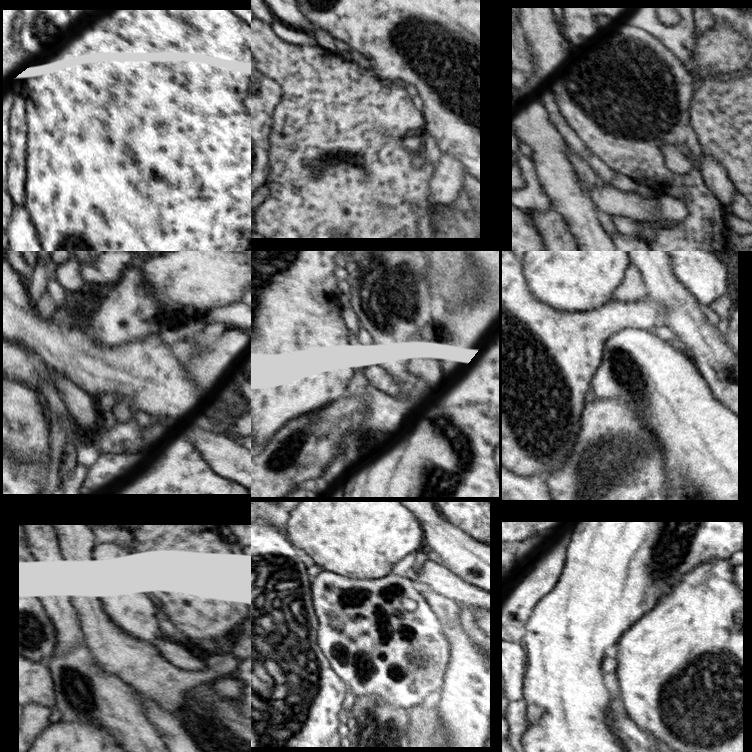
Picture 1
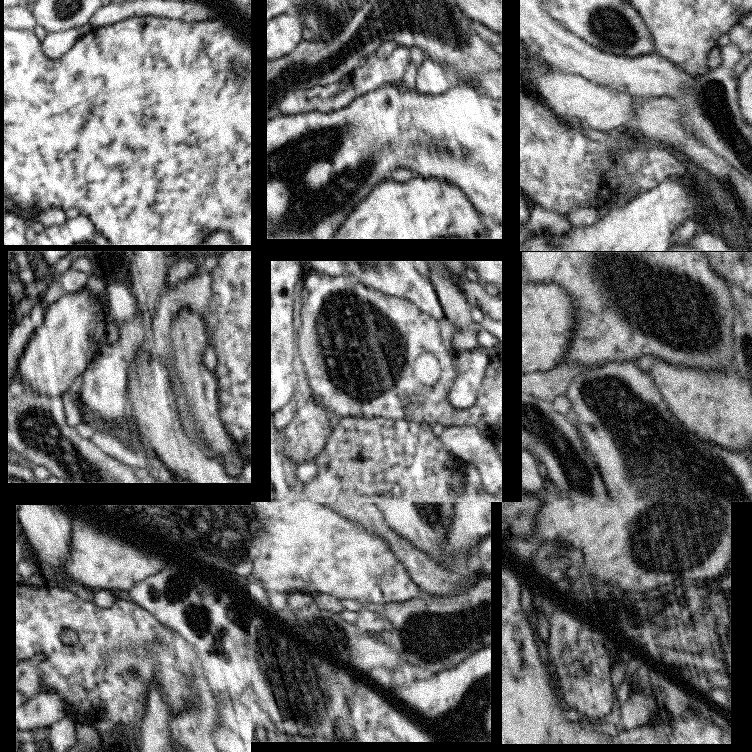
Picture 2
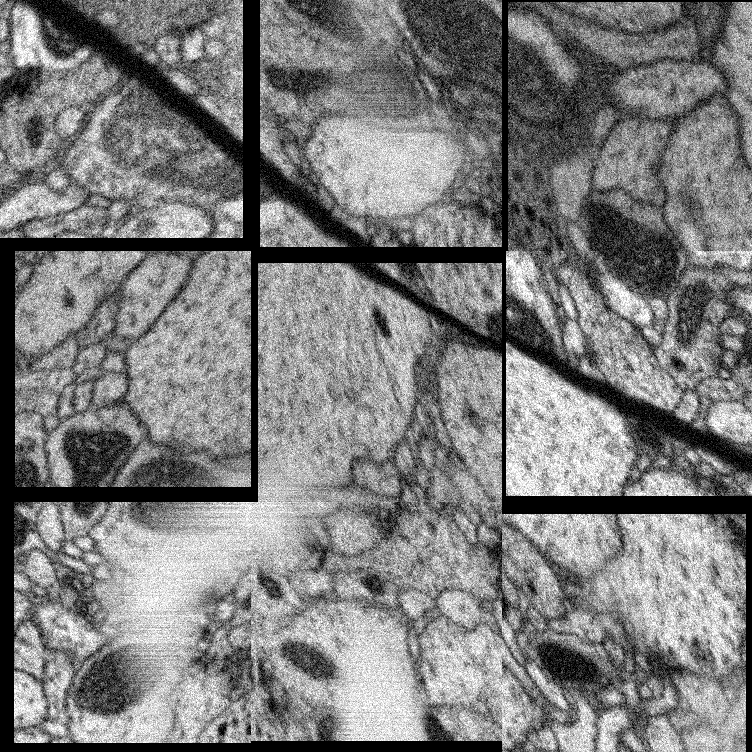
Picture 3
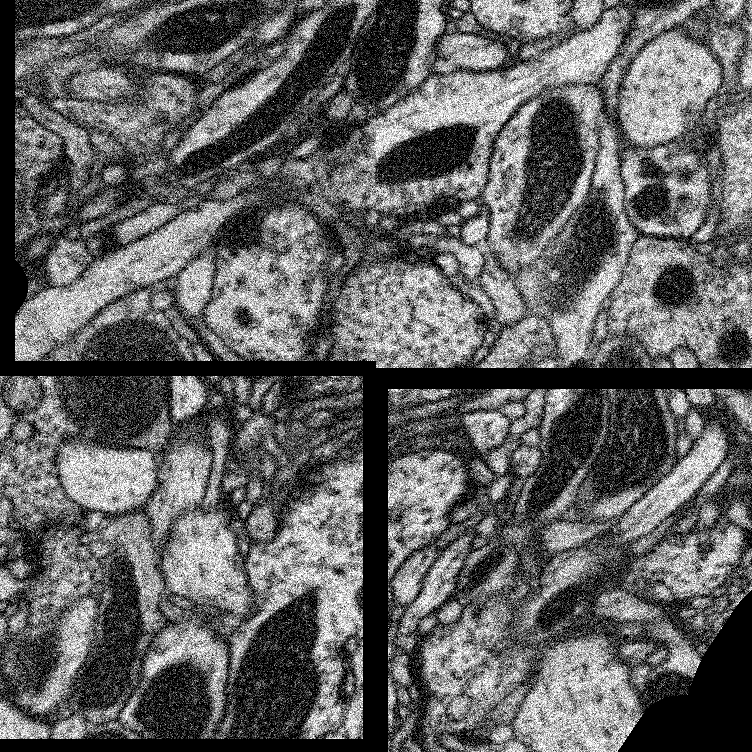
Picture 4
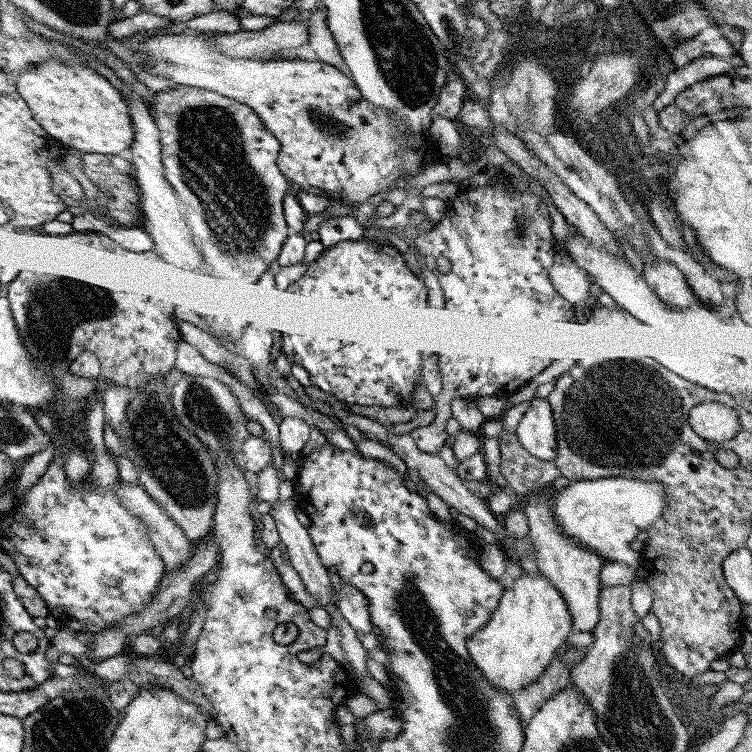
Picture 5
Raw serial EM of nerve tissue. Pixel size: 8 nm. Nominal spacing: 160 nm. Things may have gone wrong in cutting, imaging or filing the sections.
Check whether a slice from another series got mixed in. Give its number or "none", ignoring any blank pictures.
3

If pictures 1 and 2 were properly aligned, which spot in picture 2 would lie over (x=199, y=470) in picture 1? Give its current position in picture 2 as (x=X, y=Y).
(x=240, y=433)

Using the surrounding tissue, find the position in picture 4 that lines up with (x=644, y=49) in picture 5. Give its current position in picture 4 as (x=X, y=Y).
(x=87, y=75)

